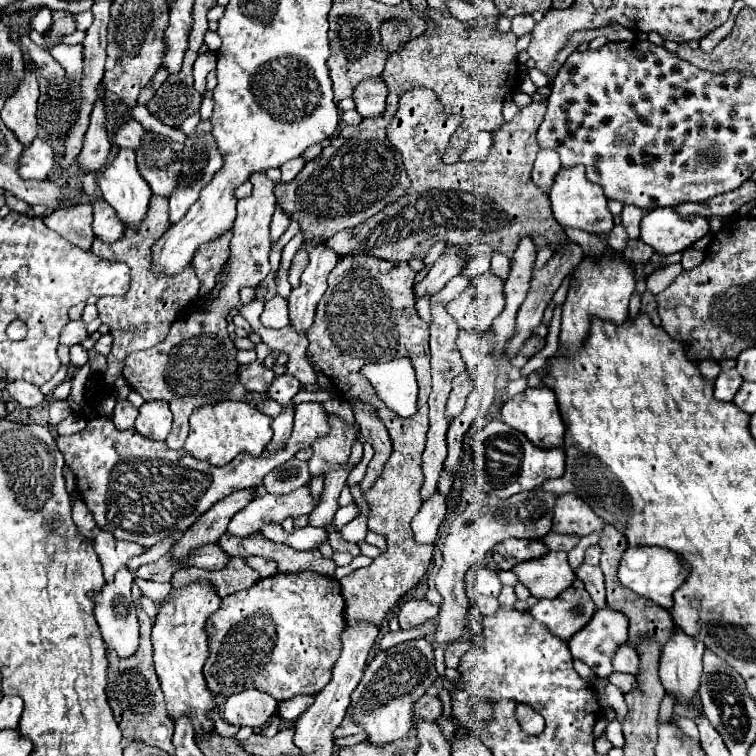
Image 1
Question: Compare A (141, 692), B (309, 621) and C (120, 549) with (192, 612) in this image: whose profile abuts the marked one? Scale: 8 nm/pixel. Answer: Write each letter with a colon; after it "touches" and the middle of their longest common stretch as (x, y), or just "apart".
A: touches (157, 675)
B: touches (208, 648)
C: apart

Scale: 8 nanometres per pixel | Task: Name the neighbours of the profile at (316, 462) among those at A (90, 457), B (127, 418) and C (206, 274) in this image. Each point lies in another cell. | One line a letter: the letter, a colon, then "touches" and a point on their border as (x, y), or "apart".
A: touches (325, 435)
B: apart
C: apart

